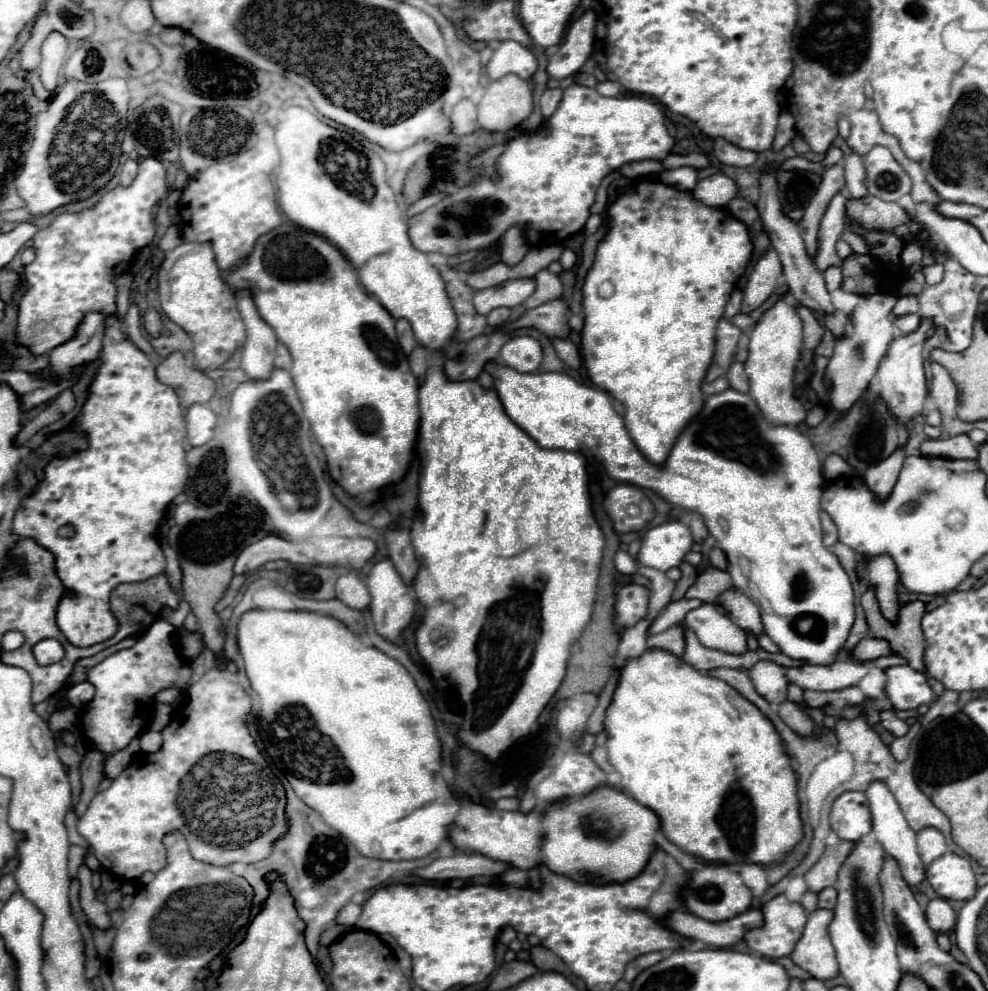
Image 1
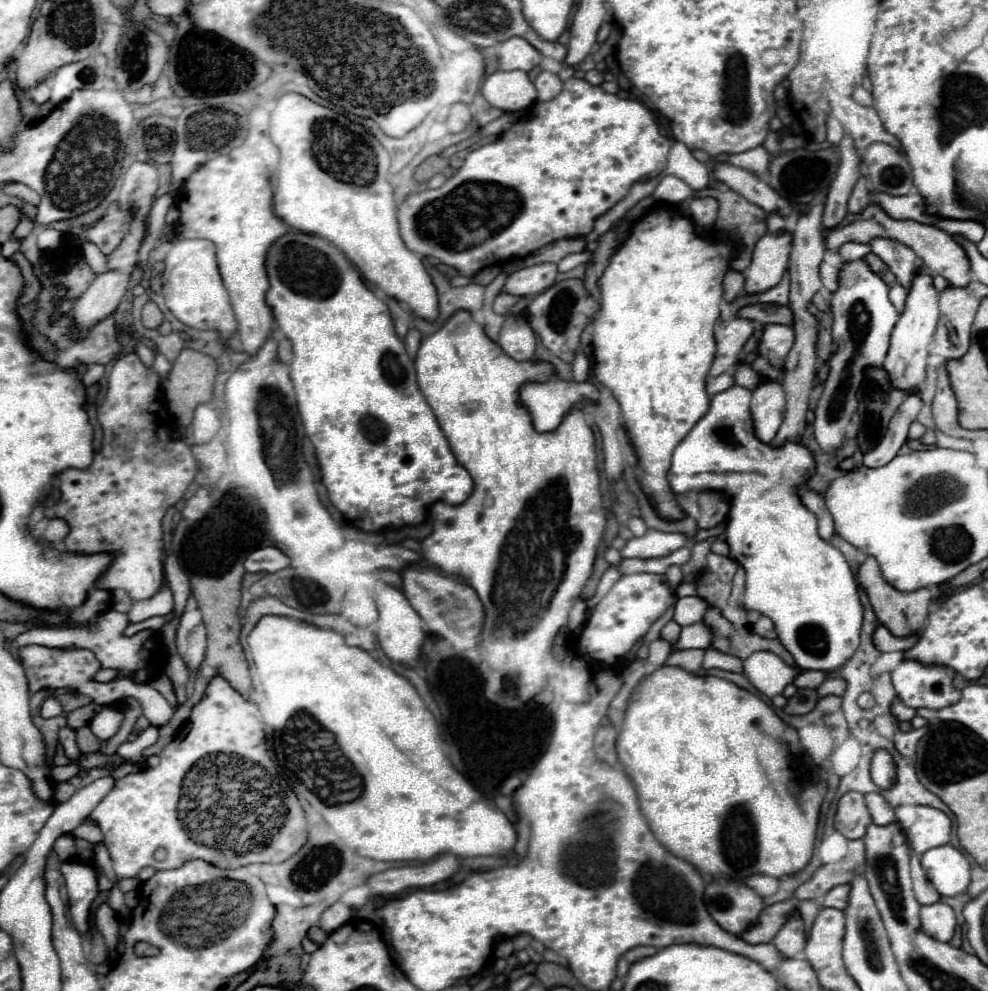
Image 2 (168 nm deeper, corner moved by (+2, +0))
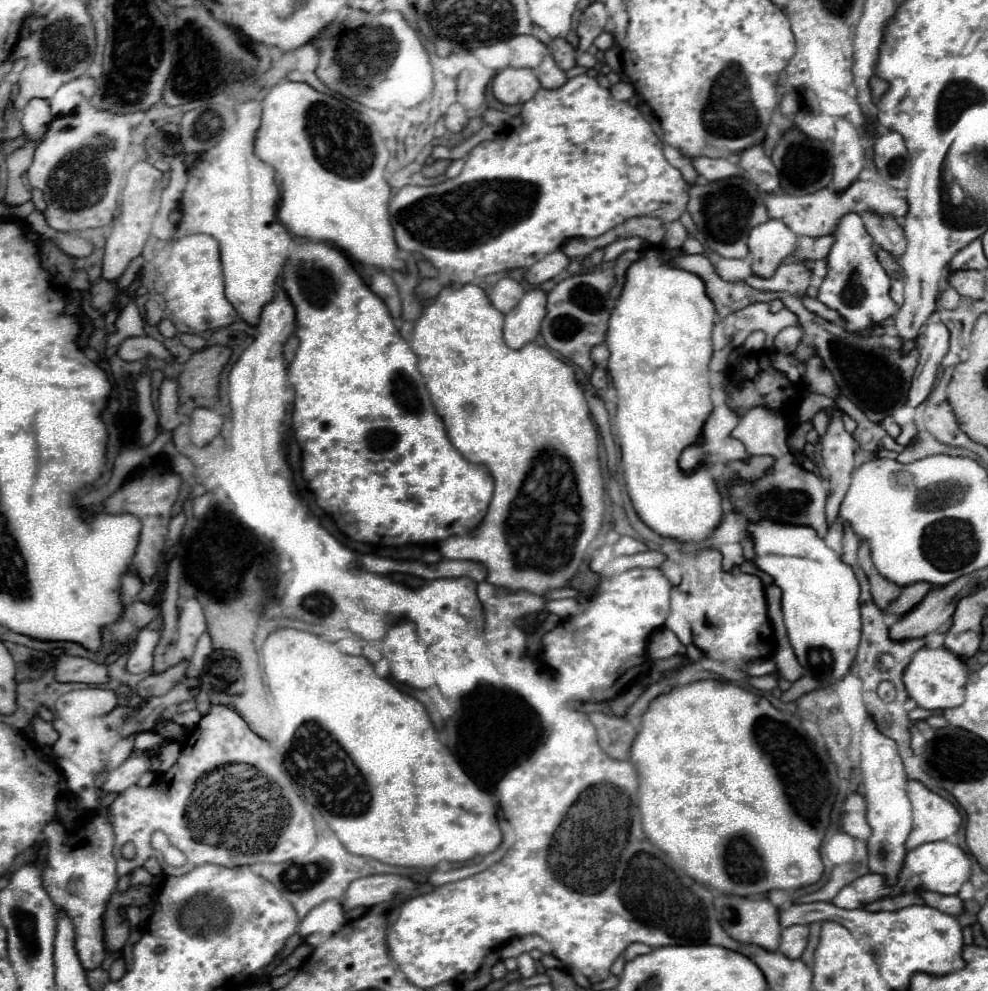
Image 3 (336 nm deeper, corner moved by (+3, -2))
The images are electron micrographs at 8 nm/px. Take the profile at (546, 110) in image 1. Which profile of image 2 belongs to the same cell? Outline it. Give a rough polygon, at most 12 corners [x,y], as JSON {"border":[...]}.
{"border":[[542,71],[536,81],[538,101],[552,101],[562,91],[558,75]]}

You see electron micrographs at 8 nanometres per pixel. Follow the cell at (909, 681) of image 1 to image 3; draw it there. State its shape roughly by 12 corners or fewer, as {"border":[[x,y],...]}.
{"border":[[945,647],[915,653],[903,673],[929,711],[965,701],[967,665]]}

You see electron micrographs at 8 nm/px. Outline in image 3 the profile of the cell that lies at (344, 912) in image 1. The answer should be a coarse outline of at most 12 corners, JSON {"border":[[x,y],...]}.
{"border":[[341,903],[311,909],[299,935],[333,935],[345,925]]}

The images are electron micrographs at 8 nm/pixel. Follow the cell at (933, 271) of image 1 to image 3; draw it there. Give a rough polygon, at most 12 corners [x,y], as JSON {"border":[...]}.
{"border":[[953,287],[941,291],[939,307],[955,309],[961,295]]}

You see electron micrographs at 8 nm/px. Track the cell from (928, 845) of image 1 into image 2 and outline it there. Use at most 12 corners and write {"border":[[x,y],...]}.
{"border":[[916,807],[908,829],[916,855],[948,845],[950,819],[932,807]]}

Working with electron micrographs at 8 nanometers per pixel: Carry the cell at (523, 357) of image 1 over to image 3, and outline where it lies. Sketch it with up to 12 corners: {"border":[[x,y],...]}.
{"border":[[531,289],[505,315],[511,349],[535,341],[547,291]]}

